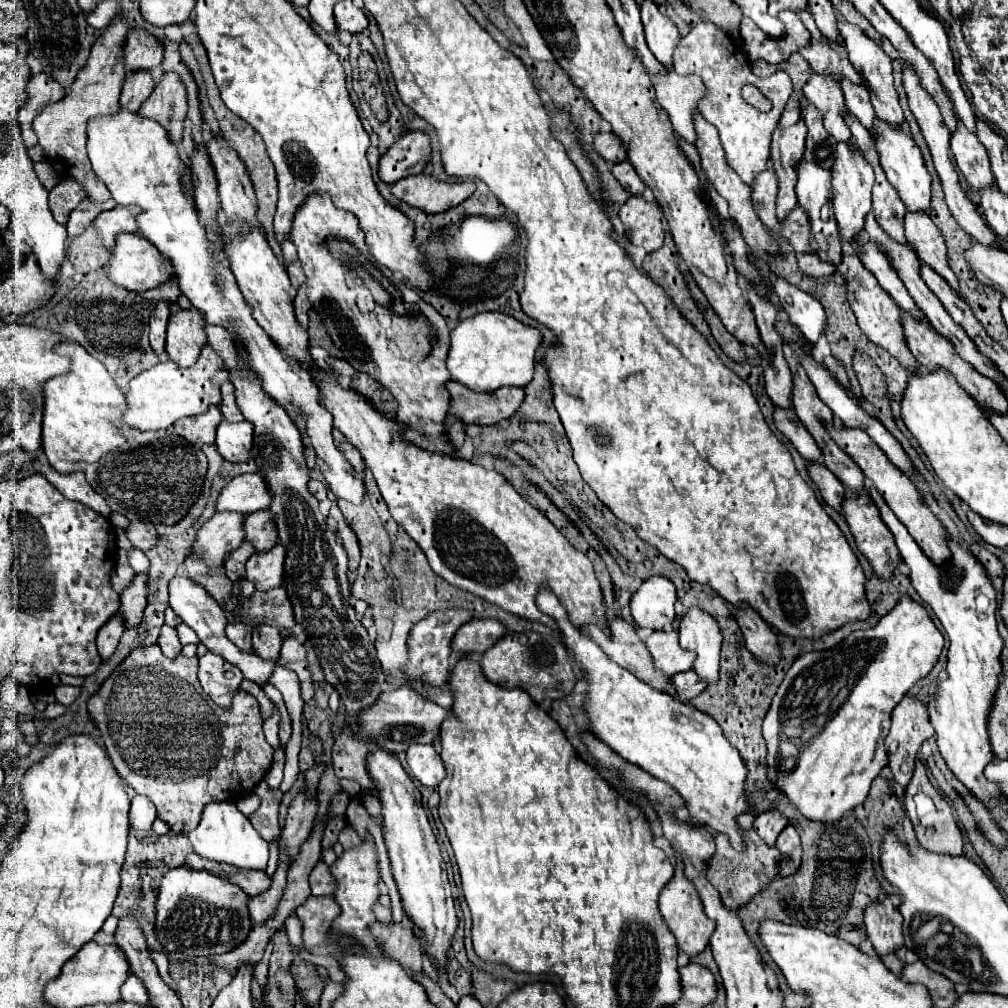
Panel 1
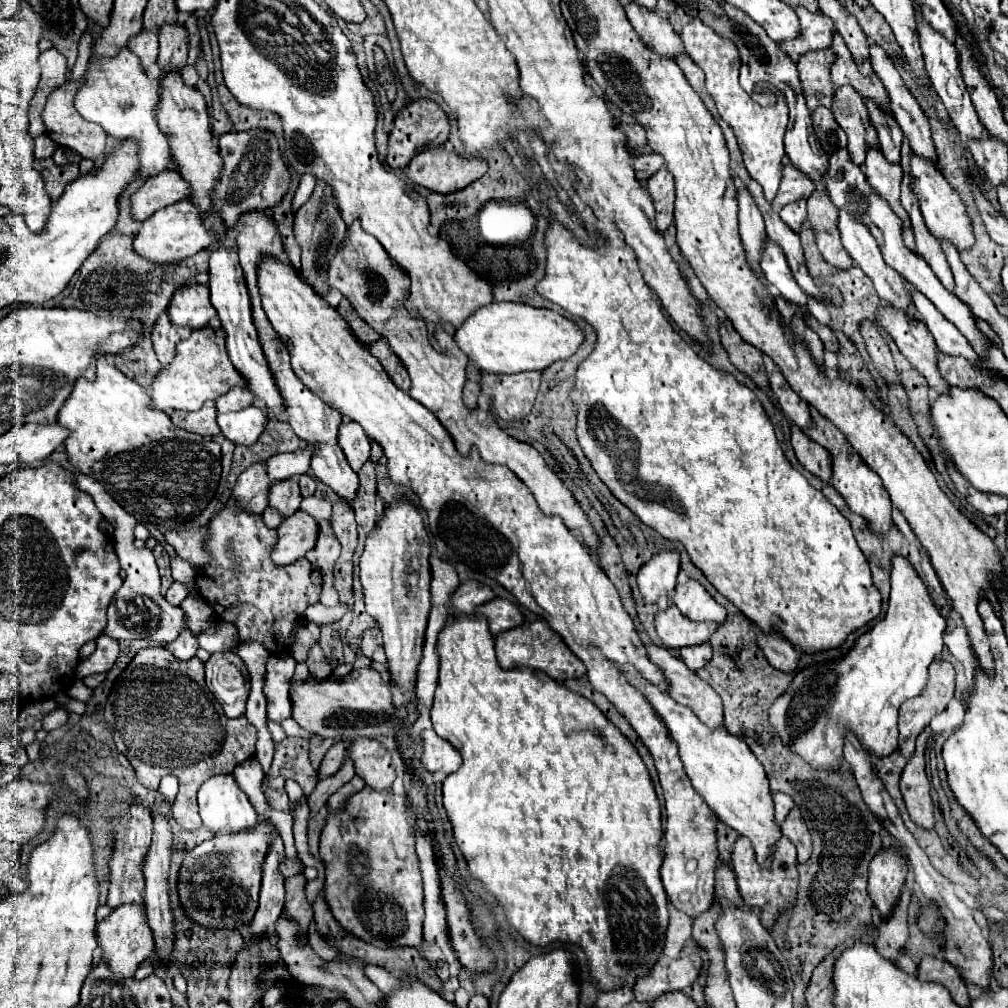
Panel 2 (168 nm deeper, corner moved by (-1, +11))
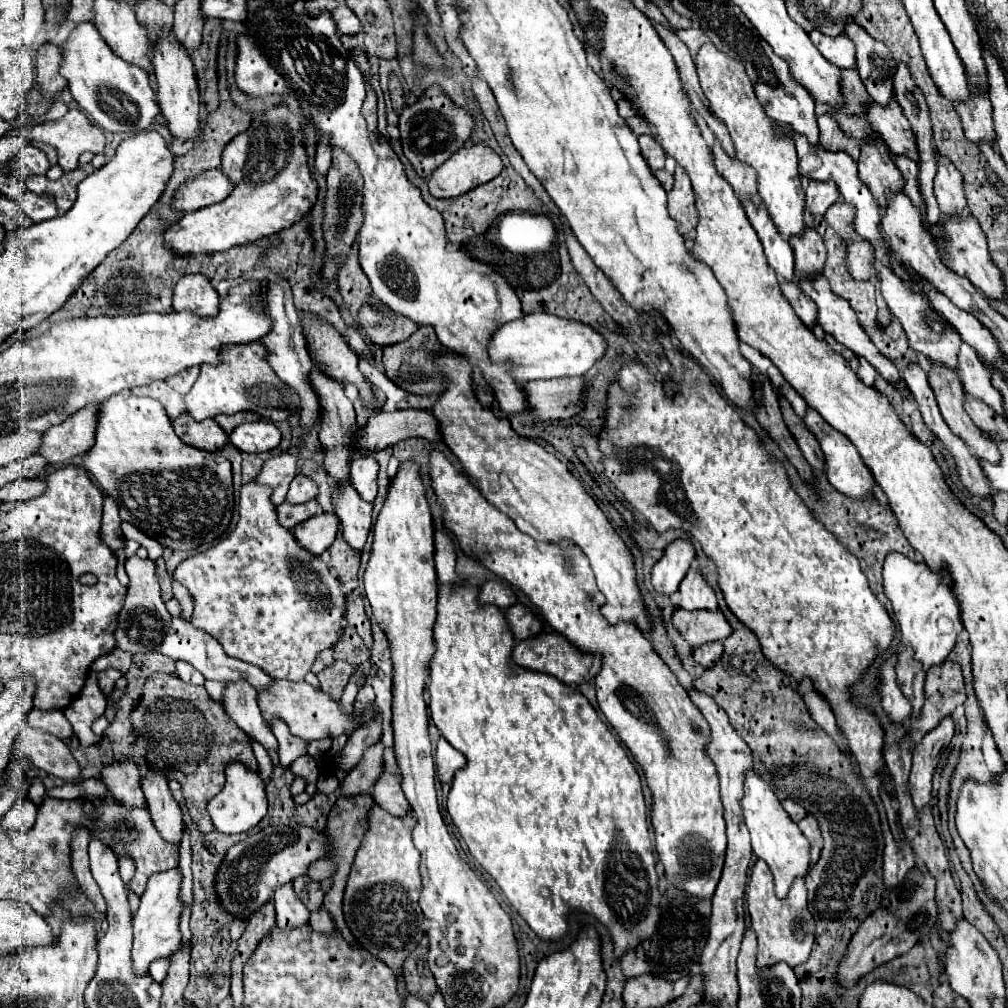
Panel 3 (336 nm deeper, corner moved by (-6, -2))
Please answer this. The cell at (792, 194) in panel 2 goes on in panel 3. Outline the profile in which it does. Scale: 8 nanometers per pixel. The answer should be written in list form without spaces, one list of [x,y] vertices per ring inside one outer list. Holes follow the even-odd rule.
[[[809,181],[805,189],[805,211],[809,211],[815,217],[821,217],[837,199],[839,199],[839,193],[835,185],[831,185],[831,181],[825,181],[825,183]]]

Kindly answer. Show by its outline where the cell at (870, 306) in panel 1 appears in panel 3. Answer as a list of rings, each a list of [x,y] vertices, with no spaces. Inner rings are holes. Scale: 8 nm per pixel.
[[[931,365],[929,369],[929,385],[937,397],[941,415],[945,423],[951,427],[955,435],[959,435],[979,459],[987,459],[995,463],[999,459],[999,451],[987,439],[983,439],[981,431],[975,427],[971,417],[963,411],[963,385],[955,371],[943,369],[943,365]]]

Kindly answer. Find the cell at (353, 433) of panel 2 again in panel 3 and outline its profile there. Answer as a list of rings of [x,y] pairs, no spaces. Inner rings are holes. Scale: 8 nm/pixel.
[[[371,455],[351,461],[351,483],[363,501],[371,503],[377,495],[377,471],[379,465]]]

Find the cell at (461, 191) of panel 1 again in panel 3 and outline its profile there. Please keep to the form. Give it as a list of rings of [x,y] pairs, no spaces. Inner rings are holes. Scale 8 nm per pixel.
[[[473,145],[469,149],[459,149],[431,173],[427,179],[429,193],[437,199],[459,197],[495,179],[501,169],[501,157],[491,147]]]

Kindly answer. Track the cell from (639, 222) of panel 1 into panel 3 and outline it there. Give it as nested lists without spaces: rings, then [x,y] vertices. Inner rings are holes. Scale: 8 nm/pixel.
[[[677,167],[675,171],[675,183],[673,189],[667,193],[667,209],[669,215],[679,223],[679,233],[683,233],[685,239],[695,237],[695,199],[693,199],[693,189],[689,183],[689,177],[683,173],[683,169]]]

